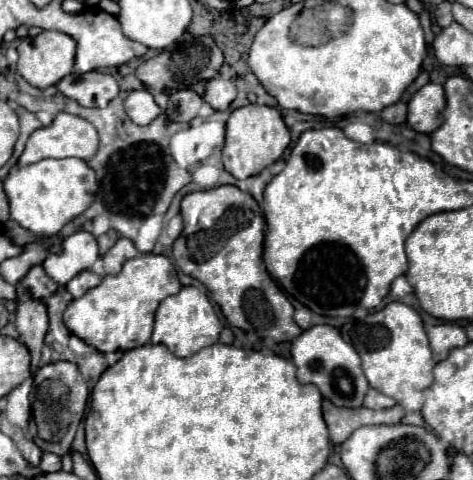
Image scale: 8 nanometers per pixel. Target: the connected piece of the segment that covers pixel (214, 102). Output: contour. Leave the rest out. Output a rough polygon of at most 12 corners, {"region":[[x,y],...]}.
{"region":[[213,78],[205,86],[205,102],[227,110],[237,96],[231,80]]}

